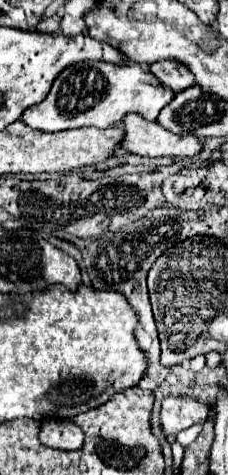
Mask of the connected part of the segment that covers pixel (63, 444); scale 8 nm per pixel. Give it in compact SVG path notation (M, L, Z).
M46 419L40 425L40 441L46 447L60 449L60 451L74 451L82 447L84 433L72 421L54 421Z

